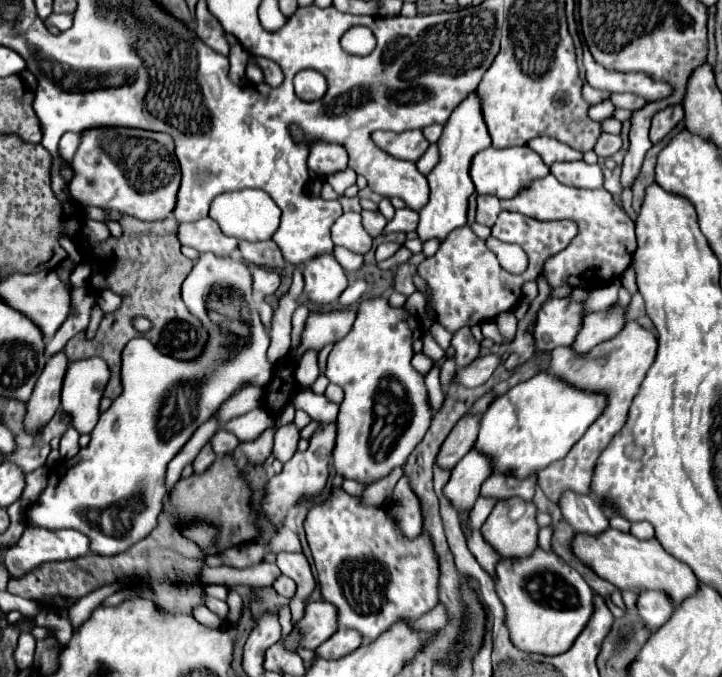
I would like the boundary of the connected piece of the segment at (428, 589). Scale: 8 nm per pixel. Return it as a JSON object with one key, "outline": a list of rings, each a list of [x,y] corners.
{"outline":[[[334,488],[322,504],[310,508],[304,520],[304,530],[318,572],[322,598],[336,604],[340,612],[340,628],[354,628],[366,642],[372,642],[386,632],[392,622],[414,622],[438,604],[440,564],[432,538],[428,532],[422,532],[416,538],[406,538],[386,506],[364,506],[360,496],[350,496],[342,488]]]}

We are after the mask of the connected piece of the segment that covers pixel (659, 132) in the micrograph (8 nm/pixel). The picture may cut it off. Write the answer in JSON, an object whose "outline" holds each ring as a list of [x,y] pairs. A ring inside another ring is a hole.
{"outline":[[[682,106],[660,110],[660,112],[654,116],[652,128],[650,128],[650,140],[652,140],[652,144],[658,144],[672,128],[676,128],[676,124],[678,124],[682,118],[684,118]]]}

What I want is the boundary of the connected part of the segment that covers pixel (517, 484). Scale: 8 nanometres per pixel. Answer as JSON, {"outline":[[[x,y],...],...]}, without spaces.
{"outline":[[[494,472],[484,484],[482,484],[482,496],[492,496],[498,500],[520,496],[524,500],[532,500],[536,488],[536,474],[530,474],[528,478],[516,478],[512,474]]]}

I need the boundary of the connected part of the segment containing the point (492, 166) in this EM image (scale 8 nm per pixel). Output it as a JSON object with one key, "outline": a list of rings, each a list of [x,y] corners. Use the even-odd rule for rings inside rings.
{"outline":[[[516,146],[516,148],[486,148],[478,152],[472,160],[472,182],[476,186],[478,194],[496,194],[498,198],[512,198],[520,188],[526,188],[532,180],[548,176],[548,166],[540,160],[536,152],[532,152],[528,146]]]}

